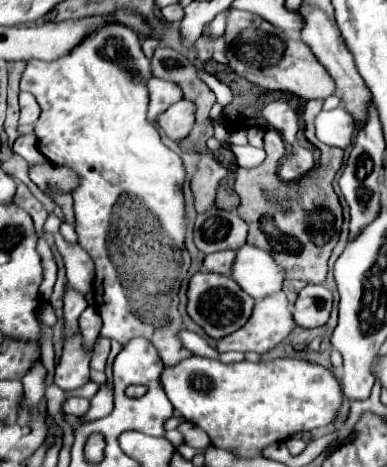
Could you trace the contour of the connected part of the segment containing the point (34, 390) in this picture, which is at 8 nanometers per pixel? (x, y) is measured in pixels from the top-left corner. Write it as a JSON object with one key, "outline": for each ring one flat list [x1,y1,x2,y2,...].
{"outline":[[39,358,37,362,33,362,29,372,21,378,23,392,25,392,25,404,23,406,31,406,43,398,43,392,45,392,43,378,45,378,45,368,43,368,41,358]]}

